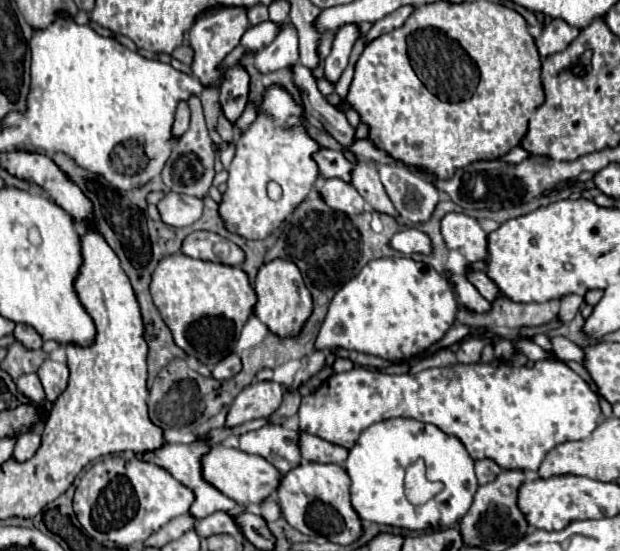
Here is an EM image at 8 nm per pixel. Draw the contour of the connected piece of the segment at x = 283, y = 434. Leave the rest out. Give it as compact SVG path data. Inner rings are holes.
M266 424L258 430L246 432L240 436L240 450L246 454L256 454L274 464L282 474L300 464L298 448L298 430L288 430L282 424Z

